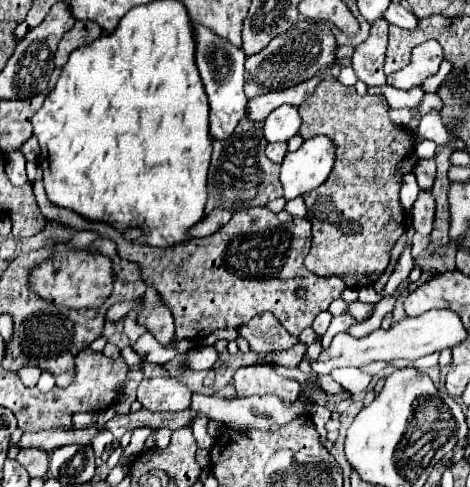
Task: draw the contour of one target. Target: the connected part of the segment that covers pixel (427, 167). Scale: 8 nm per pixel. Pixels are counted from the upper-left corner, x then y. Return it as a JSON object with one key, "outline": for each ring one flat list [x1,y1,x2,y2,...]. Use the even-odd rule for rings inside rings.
{"outline":[[418,159,416,165,414,165,414,175,416,175,416,181,418,181,422,191,432,189,434,177,436,177,436,163,434,163,434,159]]}

